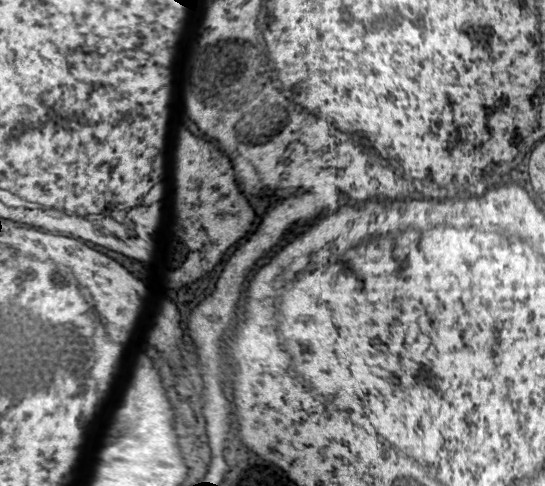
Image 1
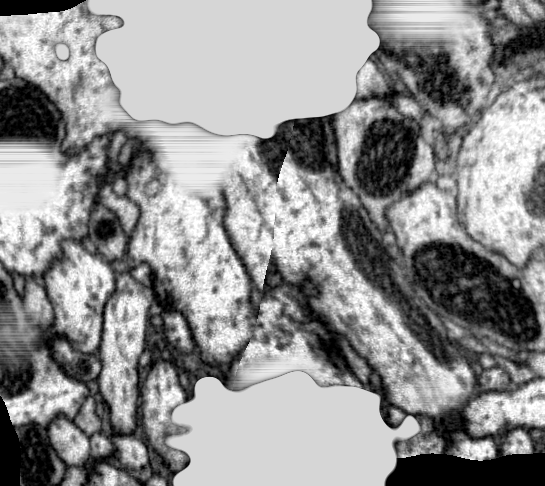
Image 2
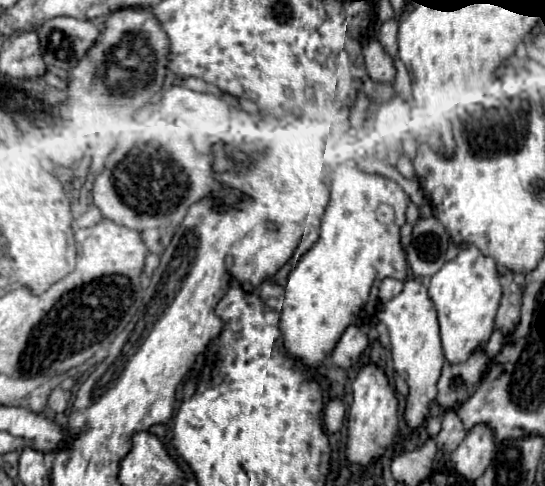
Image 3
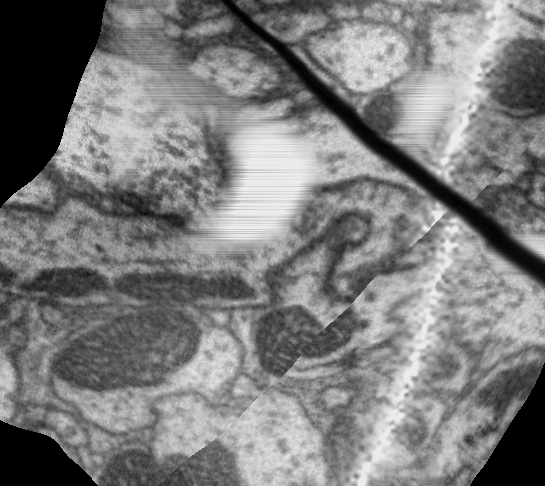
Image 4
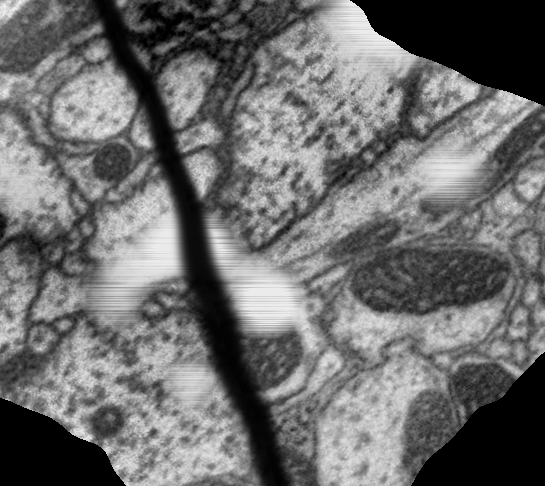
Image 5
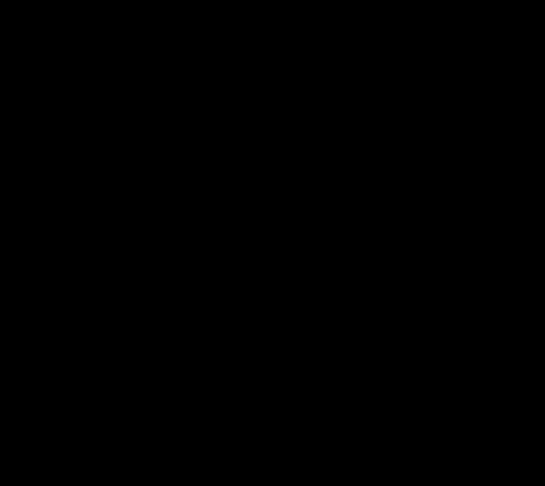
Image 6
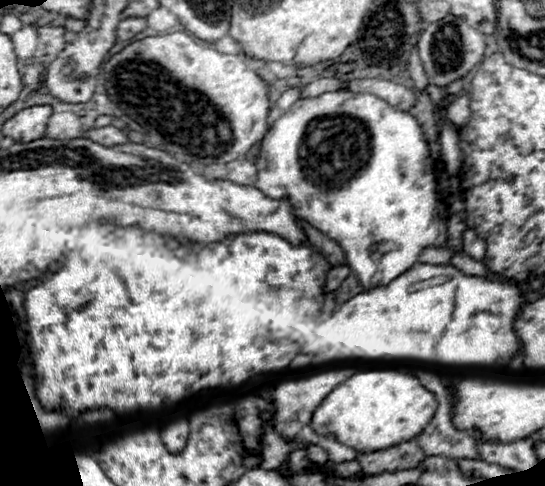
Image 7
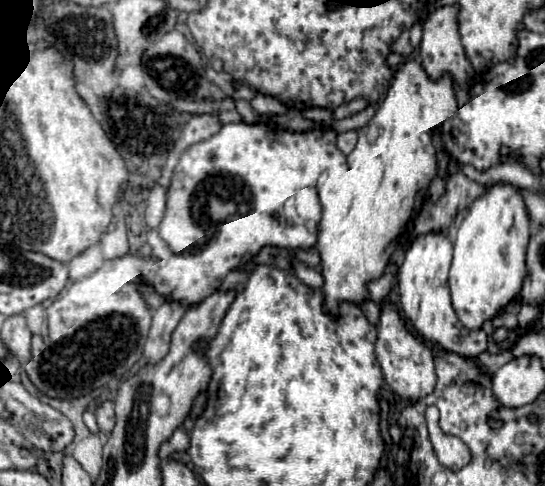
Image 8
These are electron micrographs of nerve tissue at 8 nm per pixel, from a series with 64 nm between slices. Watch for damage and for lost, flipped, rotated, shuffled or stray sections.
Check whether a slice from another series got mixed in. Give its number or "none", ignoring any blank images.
1

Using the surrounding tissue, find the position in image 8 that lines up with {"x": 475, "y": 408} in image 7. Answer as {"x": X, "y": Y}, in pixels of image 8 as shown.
{"x": 530, "y": 158}

